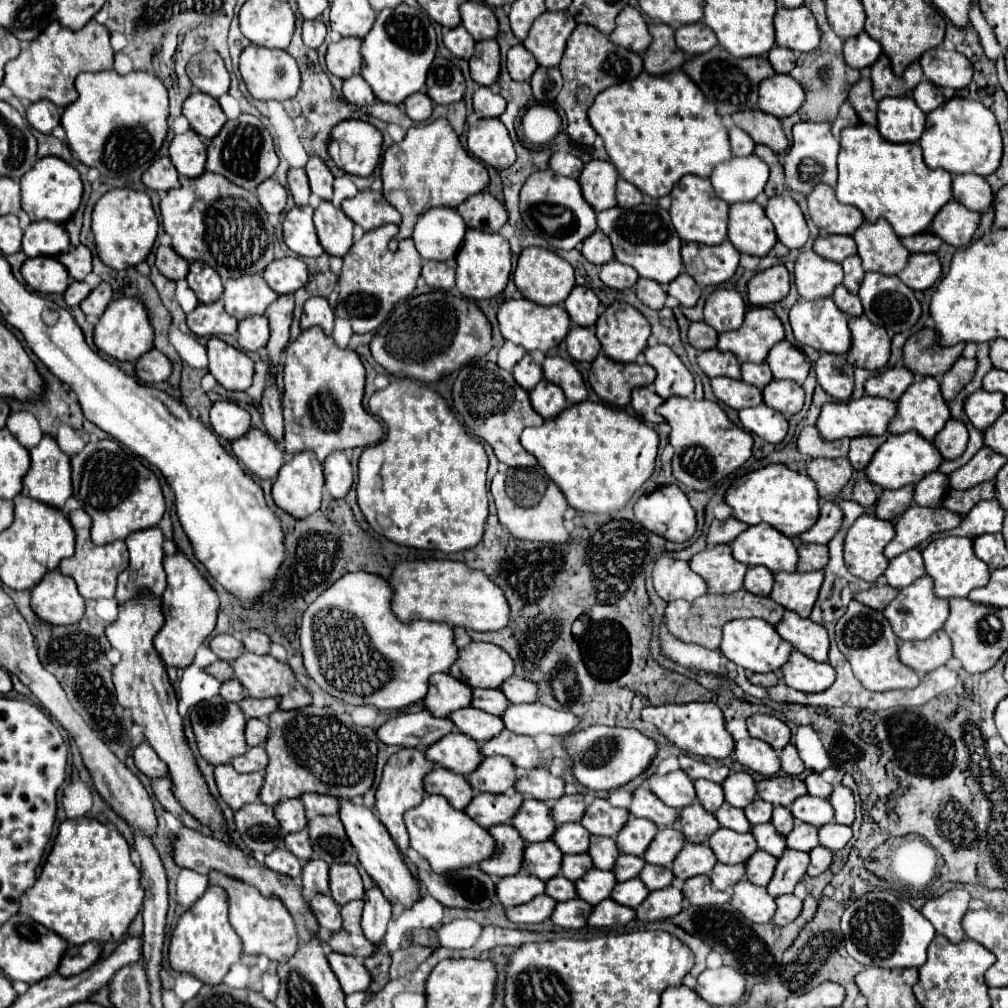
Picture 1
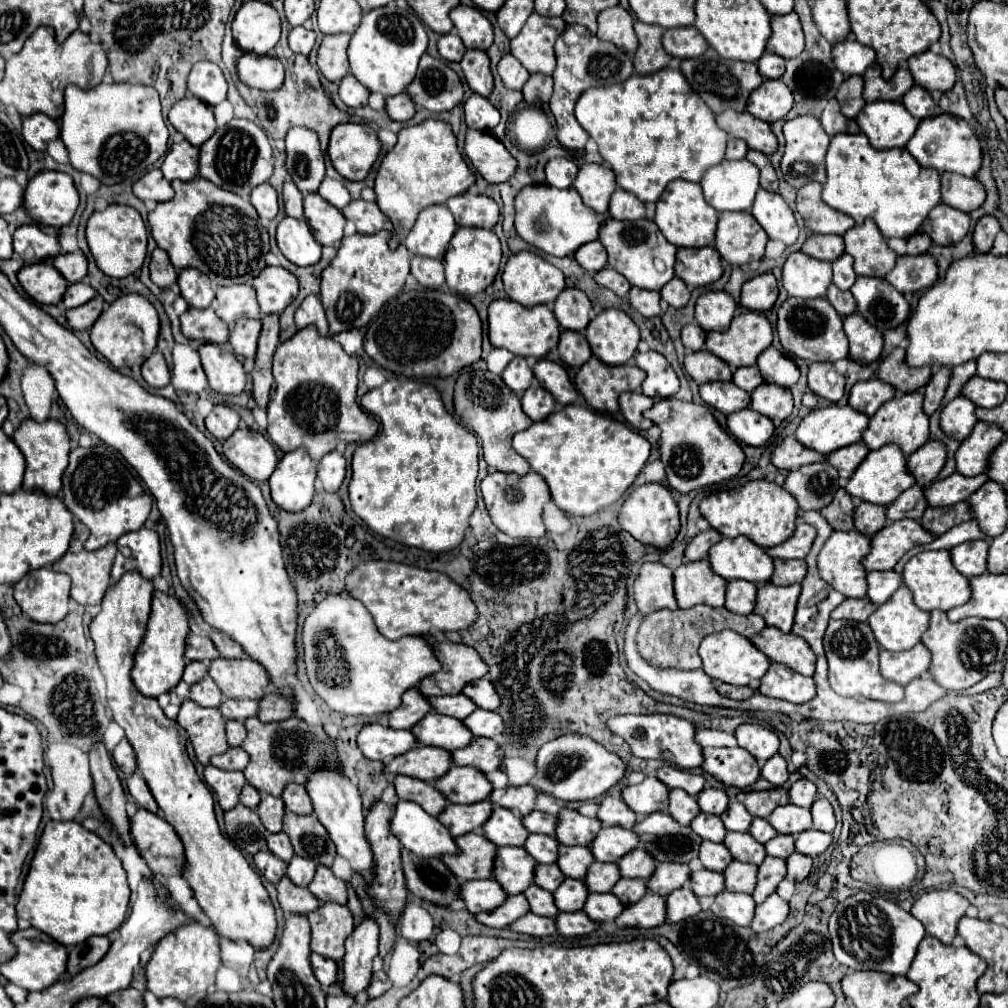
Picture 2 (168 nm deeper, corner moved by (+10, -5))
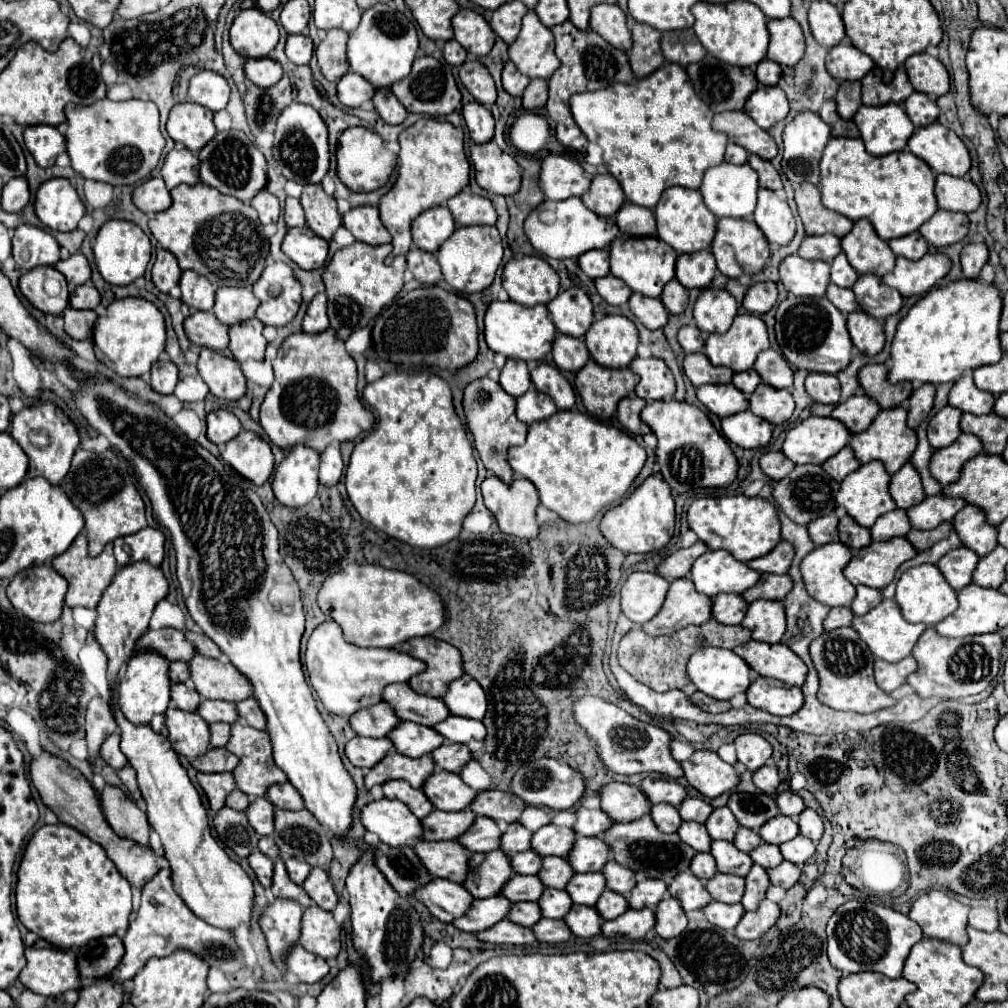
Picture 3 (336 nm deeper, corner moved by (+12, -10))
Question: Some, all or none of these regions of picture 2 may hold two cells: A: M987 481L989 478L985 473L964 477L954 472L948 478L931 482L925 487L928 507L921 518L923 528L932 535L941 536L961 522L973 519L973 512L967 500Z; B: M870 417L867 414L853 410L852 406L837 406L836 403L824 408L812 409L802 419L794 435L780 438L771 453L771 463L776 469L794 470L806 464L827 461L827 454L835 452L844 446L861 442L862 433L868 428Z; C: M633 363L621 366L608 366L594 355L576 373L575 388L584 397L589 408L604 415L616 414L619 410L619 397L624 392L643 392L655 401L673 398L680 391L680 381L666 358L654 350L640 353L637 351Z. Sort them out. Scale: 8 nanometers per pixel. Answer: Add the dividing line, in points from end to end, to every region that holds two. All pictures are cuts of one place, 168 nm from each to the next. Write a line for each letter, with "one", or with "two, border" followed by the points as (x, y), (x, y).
A: two, border (966, 501), (962, 500), (953, 505), (928, 507)
B: two, border (794, 436), (801, 444), (826, 455)
C: two, border (632, 363), (645, 373), (645, 378), (641, 383), (642, 391)

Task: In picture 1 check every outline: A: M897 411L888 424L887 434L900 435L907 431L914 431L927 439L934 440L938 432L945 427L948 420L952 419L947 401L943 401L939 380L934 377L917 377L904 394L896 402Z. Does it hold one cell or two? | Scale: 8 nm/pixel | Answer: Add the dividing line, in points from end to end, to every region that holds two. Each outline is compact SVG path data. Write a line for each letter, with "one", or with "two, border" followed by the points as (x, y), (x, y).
A: one

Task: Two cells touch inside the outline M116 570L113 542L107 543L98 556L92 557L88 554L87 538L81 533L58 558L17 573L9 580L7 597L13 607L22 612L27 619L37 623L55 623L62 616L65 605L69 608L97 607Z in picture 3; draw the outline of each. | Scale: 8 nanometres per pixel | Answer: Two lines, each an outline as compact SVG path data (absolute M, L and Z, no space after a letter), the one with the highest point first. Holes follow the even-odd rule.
M84 533L77 536L70 547L51 560L52 568L60 573L68 583L65 605L73 607L97 607L106 587L110 585L117 570L117 562L113 552L113 542L107 543L104 550L96 557L88 554L88 541Z
M46 562L42 566L25 569L9 580L7 597L27 619L37 623L55 623L62 616L67 590L66 579L52 568L51 562Z

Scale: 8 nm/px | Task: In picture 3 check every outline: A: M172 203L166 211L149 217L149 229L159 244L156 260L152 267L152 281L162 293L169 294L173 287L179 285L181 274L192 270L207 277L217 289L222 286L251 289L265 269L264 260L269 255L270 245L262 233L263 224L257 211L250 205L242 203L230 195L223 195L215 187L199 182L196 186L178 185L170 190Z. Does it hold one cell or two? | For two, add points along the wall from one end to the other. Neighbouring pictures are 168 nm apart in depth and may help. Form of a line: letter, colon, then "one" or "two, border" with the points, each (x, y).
A: two, border (159, 248), (162, 247), (168, 250), (175, 257), (182, 271)

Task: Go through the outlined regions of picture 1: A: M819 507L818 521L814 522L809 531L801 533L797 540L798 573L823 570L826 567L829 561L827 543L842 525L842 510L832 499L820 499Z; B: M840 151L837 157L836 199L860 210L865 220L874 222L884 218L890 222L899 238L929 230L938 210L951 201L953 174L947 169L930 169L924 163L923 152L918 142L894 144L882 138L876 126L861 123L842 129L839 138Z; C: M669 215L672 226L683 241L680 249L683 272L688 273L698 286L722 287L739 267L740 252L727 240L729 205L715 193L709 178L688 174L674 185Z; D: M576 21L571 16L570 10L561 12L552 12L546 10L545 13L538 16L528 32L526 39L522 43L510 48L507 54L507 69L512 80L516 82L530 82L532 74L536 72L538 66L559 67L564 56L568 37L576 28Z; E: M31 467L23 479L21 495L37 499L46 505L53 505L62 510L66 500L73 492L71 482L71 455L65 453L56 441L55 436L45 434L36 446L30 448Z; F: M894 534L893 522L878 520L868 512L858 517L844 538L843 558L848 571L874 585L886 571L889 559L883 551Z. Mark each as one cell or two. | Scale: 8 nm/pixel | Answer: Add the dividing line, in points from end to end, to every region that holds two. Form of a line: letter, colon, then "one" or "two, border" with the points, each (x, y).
A: two, border (798, 543), (812, 543), (826, 545)
B: one
C: two, border (726, 240), (712, 245), (693, 241), (683, 243)
D: two, border (522, 43), (531, 54), (538, 65)
E: one
F: one

